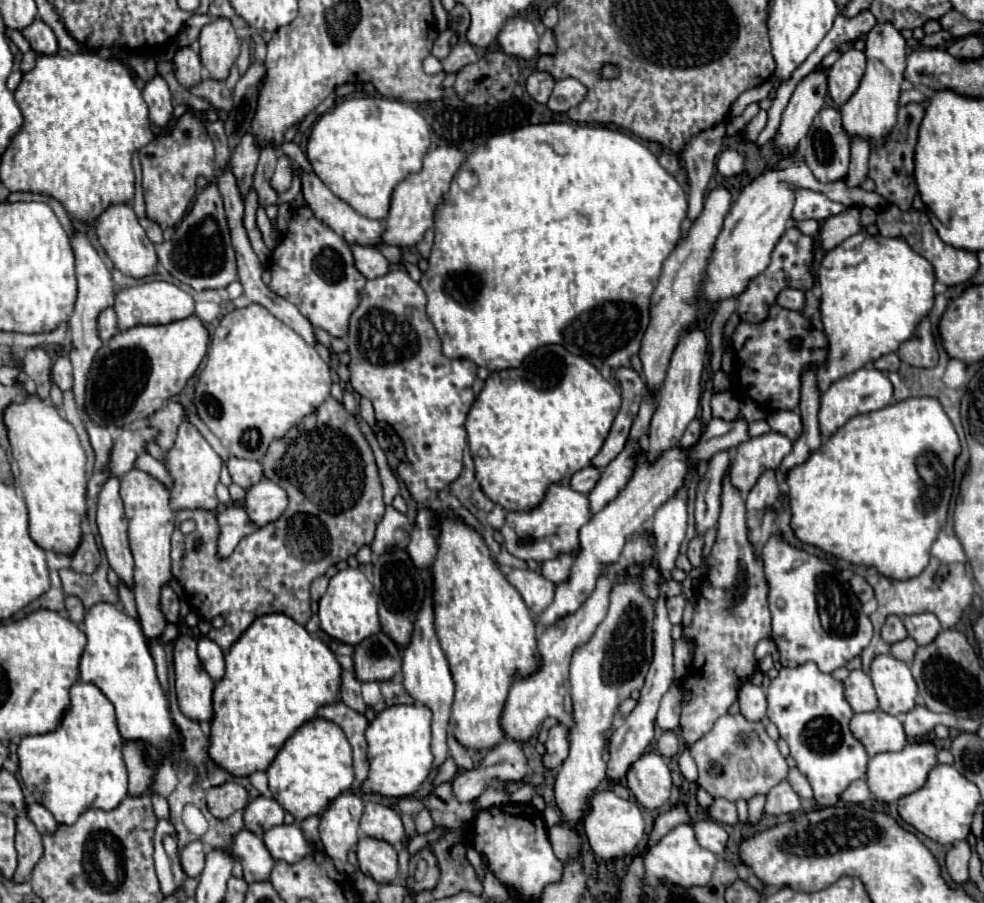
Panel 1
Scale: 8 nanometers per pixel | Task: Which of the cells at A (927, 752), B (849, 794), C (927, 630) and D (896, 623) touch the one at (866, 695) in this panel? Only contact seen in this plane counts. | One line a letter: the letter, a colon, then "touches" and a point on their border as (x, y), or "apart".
A: apart
B: apart
C: apart
D: apart

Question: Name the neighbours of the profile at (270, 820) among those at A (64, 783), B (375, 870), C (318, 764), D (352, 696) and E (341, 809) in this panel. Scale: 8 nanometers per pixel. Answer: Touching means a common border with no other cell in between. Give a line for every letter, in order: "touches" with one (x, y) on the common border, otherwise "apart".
A: apart
B: apart
C: touches (278, 803)
D: apart
E: apart

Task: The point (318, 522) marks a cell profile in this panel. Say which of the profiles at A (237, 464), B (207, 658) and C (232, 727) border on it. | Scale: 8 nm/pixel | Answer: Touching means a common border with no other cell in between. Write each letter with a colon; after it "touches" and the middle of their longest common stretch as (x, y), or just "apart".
A: touches (262, 469)
B: touches (216, 643)
C: touches (260, 616)

